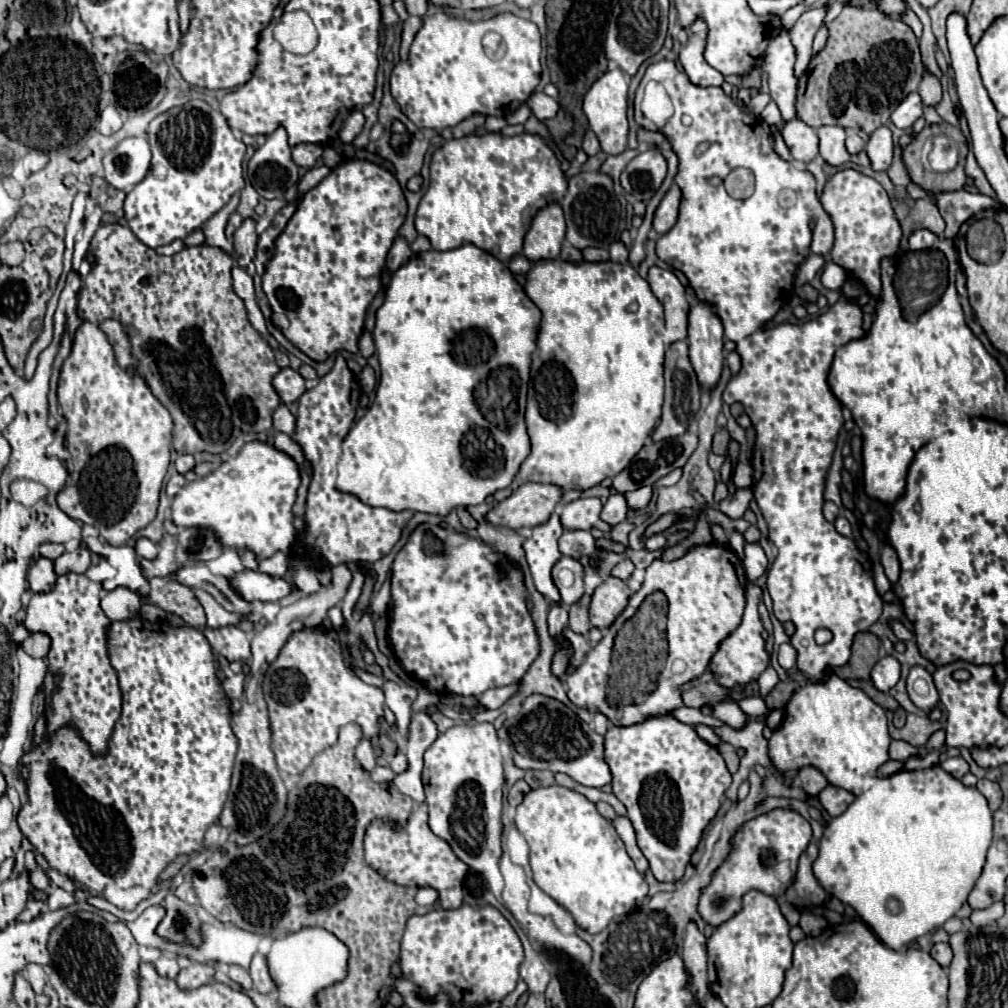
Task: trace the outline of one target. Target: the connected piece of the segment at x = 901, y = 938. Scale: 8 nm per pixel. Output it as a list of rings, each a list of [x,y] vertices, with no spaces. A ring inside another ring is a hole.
[[[941,765],[921,771],[903,769],[891,777],[877,779],[843,815],[831,819],[819,841],[813,875],[829,895],[851,905],[887,947],[901,949],[901,945],[941,927],[961,909],[981,875],[992,839],[993,813],[977,787],[963,785],[953,775],[947,775]],[[889,899],[899,899],[899,913],[893,915],[887,909]]]

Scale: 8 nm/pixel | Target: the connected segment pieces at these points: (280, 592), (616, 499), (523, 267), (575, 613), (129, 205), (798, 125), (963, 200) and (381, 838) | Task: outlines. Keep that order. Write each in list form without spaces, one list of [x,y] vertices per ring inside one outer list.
[[[243,571],[231,577],[231,585],[247,601],[281,601],[287,595],[297,593],[295,583],[287,583],[283,577],[271,577],[259,571]]]
[[[613,493],[613,495],[607,499],[607,503],[603,505],[601,519],[603,519],[605,523],[609,523],[609,525],[617,525],[617,523],[625,521],[627,509],[629,509],[629,505],[627,505],[625,495],[623,495],[623,493]]]
[[[519,251],[515,257],[511,257],[511,259],[507,261],[507,267],[509,267],[515,275],[525,275],[525,273],[529,271],[529,267],[531,267],[531,261]]]
[[[583,595],[577,603],[571,605],[569,609],[569,627],[575,631],[575,633],[581,633],[581,635],[587,635],[587,631],[591,629],[590,617],[589,617],[589,605],[591,596]]]
[[[199,99],[187,101],[181,107],[173,107],[157,115],[147,129],[147,139],[153,151],[151,169],[147,177],[127,193],[125,219],[129,223],[129,229],[137,235],[137,239],[141,239],[147,247],[155,249],[175,239],[185,239],[191,231],[201,229],[203,223],[209,217],[213,217],[231,199],[233,193],[243,189],[241,163],[245,157],[245,145],[231,131],[223,115]]]
[[[791,119],[781,133],[783,133],[783,139],[785,139],[795,161],[809,163],[817,157],[819,137],[817,137],[817,131],[813,127],[809,127],[801,119]]]
[[[953,191],[953,193],[943,193],[935,195],[937,197],[937,207],[947,223],[945,237],[954,239],[959,232],[959,227],[973,217],[975,213],[983,209],[1001,209],[1003,205],[997,199],[991,199],[981,193],[969,193],[969,191]]]
[[[421,803],[407,819],[405,825],[397,825],[391,819],[375,819],[369,823],[365,833],[365,861],[387,881],[405,887],[433,887],[439,891],[439,903],[445,909],[455,909],[463,903],[463,881],[469,867],[451,851],[451,845],[445,839],[439,839],[427,825],[427,805]]]

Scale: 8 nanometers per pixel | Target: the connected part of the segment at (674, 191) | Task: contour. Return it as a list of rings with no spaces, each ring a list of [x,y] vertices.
[[[671,185],[671,189],[661,199],[655,211],[655,219],[653,219],[653,229],[659,235],[667,233],[675,225],[677,215],[679,215],[679,201],[681,201],[681,189],[677,185]]]

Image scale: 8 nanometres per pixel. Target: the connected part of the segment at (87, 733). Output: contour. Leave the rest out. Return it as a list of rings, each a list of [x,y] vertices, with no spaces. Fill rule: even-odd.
[[[67,573],[55,581],[49,593],[35,593],[25,609],[25,627],[31,633],[47,633],[51,637],[51,651],[47,655],[49,671],[43,681],[45,689],[45,715],[47,715],[47,735],[63,725],[75,725],[81,737],[91,745],[93,753],[105,753],[107,741],[111,737],[113,725],[121,715],[121,691],[117,683],[117,673],[107,657],[107,625],[111,623],[103,609],[99,607],[101,583],[87,579],[85,575]]]

